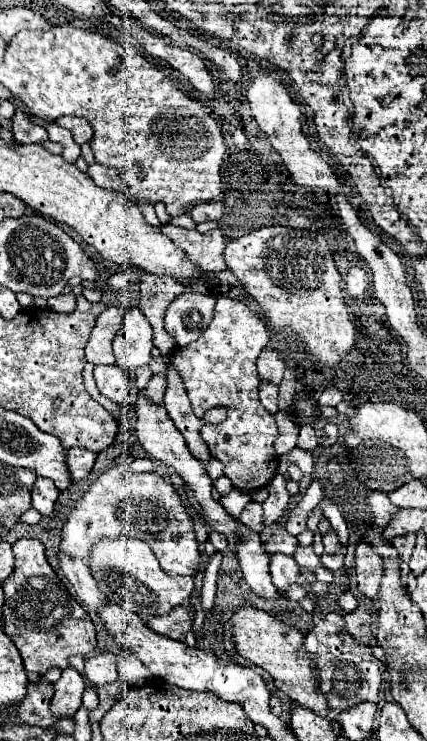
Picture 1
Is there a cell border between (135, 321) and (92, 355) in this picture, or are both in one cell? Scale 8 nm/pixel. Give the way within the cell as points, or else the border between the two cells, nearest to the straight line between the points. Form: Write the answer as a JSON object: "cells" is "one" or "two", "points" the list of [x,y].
{"cells":"two","points":[[117,364],[117,359],[113,352],[113,340],[116,336],[116,333],[122,328],[123,318],[125,317],[125,310]]}

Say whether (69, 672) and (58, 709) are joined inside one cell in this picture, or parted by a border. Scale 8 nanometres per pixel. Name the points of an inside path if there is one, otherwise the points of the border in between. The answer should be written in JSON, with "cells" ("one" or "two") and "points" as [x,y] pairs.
{"cells":"one","points":[[62,691]]}

